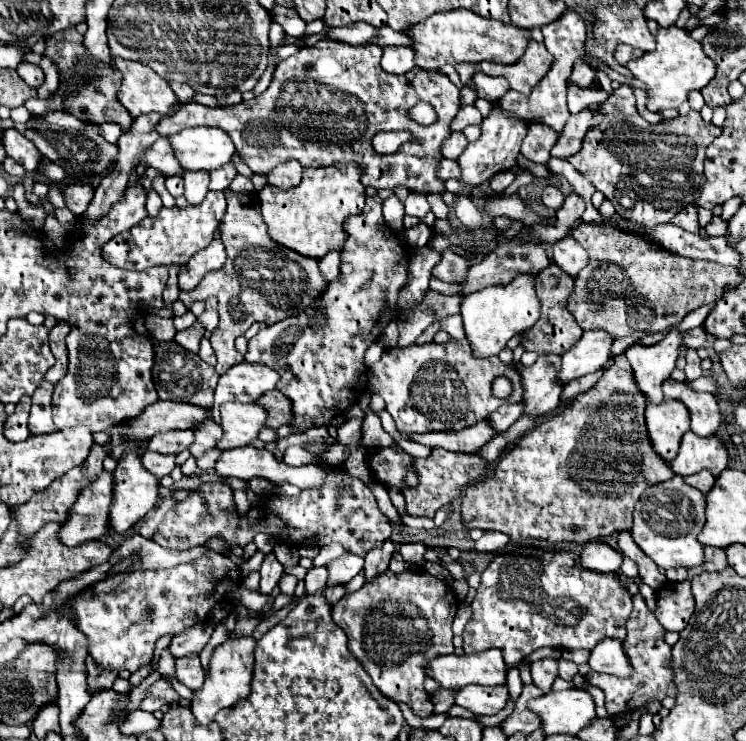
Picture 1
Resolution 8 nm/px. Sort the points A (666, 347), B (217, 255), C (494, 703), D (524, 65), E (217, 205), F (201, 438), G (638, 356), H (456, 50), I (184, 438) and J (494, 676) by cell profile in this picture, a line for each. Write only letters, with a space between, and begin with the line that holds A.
A G
B
C
D
E
F
H
I
J

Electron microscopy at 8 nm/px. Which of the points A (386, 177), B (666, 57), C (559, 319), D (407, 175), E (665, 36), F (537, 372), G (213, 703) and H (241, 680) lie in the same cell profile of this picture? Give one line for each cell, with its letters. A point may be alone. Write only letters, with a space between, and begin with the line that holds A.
A D
B E
C
F
G H

